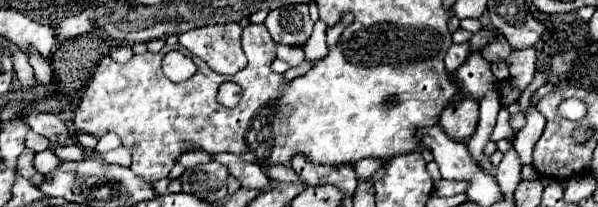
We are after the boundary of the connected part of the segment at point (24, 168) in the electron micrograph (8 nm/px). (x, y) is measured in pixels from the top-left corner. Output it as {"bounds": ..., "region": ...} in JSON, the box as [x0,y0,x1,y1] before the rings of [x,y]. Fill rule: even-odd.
{"bounds":[18,149,36,179],"region":[[[24,149],[22,155],[18,157],[18,173],[26,179],[30,179],[36,169],[34,169],[34,151],[32,149]]]}

